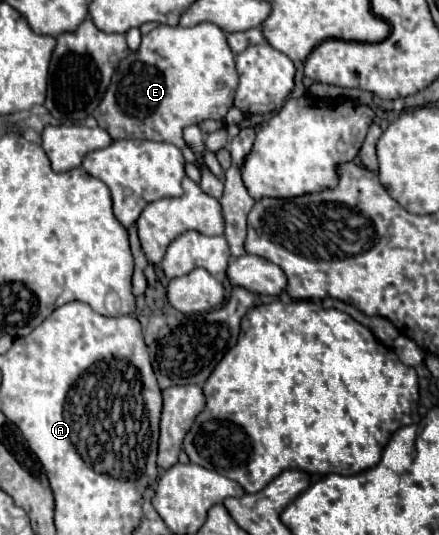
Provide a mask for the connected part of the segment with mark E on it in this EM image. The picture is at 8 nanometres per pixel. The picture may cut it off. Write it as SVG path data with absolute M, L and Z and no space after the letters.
M160 25L142 35L138 51L132 51L122 59L102 103L92 115L112 139L150 139L172 143L184 153L188 163L196 163L194 153L182 139L184 127L198 125L212 117L224 119L232 107L236 87L238 73L234 67L234 53L226 43L226 33L218 25Z

